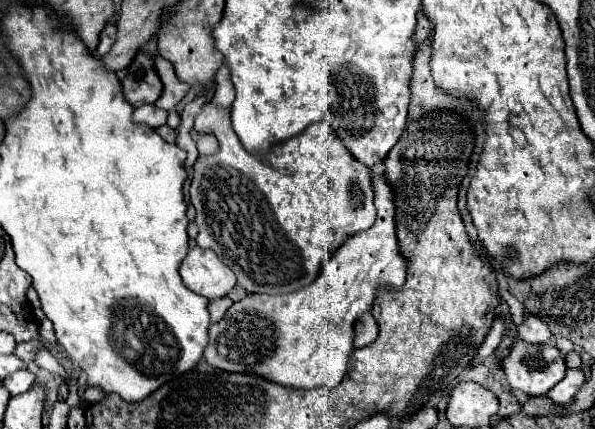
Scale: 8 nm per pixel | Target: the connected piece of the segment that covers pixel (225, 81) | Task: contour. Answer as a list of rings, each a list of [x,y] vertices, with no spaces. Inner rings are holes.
[[[222,65],[216,73],[216,93],[214,93],[214,103],[222,105],[222,107],[232,107],[234,101],[234,87],[228,75],[228,65]]]

